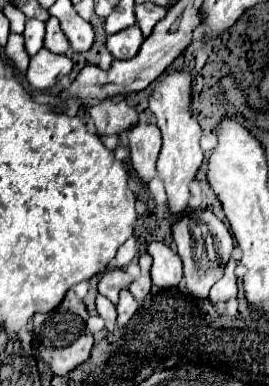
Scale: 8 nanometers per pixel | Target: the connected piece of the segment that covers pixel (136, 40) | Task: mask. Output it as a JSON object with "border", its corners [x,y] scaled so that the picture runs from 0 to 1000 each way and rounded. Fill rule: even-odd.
{"border":[[[491,65],[446,85],[409,91],[394,106],[394,122],[424,142],[424,153],[476,153],[476,148],[506,148],[528,111],[535,111],[535,96],[520,85],[520,70]]]}

